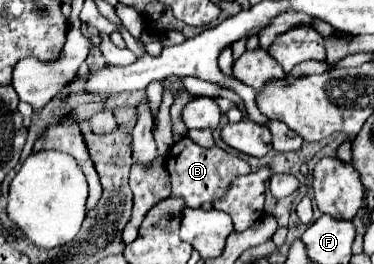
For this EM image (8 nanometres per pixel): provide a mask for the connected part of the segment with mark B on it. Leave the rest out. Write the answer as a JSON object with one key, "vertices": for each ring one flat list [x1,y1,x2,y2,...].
{"vertices":[[183,136,179,142,173,144,171,152,167,154,167,170,171,174,173,194,183,196,189,208,199,208,203,202,213,202,217,198,223,198,235,178,251,172,249,164,243,158,231,156,219,146,203,148,195,144,189,136]]}

